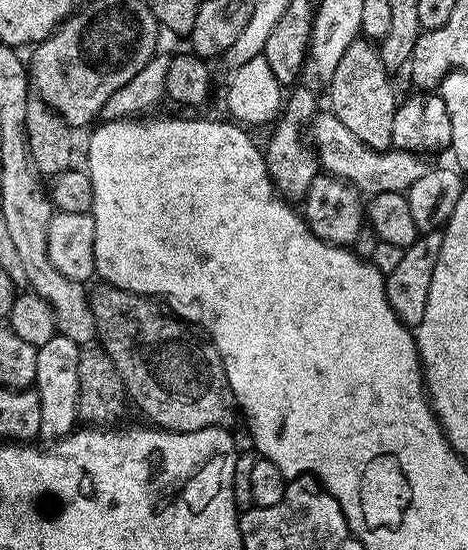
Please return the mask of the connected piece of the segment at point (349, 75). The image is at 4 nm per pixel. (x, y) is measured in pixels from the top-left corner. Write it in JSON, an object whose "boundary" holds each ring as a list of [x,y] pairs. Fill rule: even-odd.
{"boundary":[[[360,39],[349,43],[349,51],[341,55],[341,63],[337,63],[337,71],[333,71],[329,88],[331,88],[331,105],[330,112],[335,114],[361,143],[365,143],[371,149],[389,149],[392,148],[391,140],[393,139],[393,115],[397,104],[395,89],[391,86],[392,74],[389,72],[383,60],[379,57],[379,50],[372,42],[366,39]]]}

